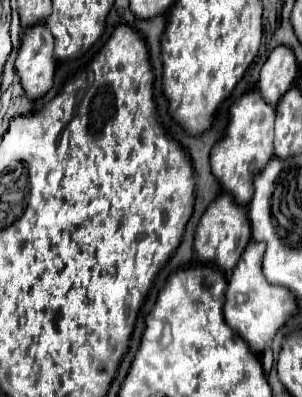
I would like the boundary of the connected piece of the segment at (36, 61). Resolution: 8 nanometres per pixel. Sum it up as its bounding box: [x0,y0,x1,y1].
[16,23,56,99]

